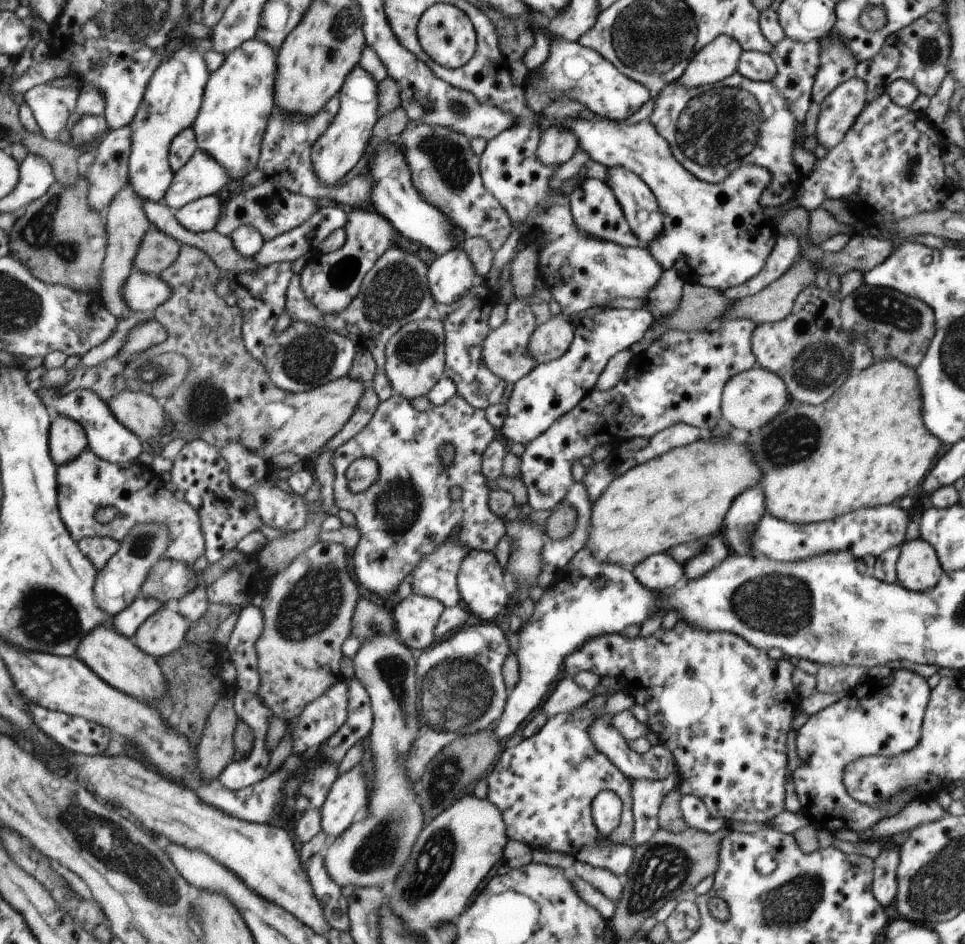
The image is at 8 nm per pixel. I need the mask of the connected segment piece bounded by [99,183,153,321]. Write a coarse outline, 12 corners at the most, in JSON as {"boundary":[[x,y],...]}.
{"boundary":[[131,183],[115,196],[99,293],[129,318],[123,288],[153,224]]}

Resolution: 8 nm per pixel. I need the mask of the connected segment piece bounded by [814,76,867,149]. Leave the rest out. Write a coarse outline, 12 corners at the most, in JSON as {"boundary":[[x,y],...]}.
{"boundary":[[851,77],[819,104],[817,142],[831,149],[865,106]]}

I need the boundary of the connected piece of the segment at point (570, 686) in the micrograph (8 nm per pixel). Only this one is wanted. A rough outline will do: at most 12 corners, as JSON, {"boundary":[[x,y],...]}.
{"boundary":[[565,674],[540,706],[547,717],[577,709],[592,697]]}

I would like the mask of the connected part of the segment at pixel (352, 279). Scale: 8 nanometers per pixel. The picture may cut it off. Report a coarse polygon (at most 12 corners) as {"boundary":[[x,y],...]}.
{"boundary":[[352,208],[347,242],[301,273],[307,298],[340,314],[399,236],[375,208]]}

